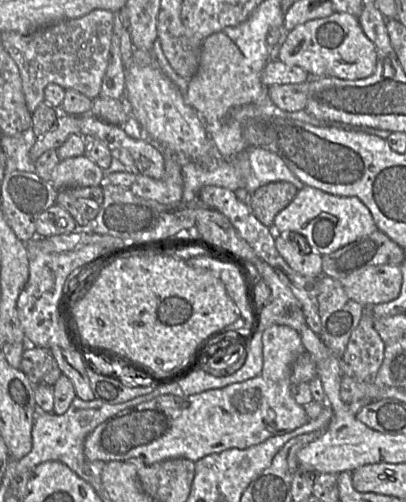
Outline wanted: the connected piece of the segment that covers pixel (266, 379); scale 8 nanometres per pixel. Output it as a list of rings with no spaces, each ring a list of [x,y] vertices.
[[[272,325],[262,332],[262,343],[263,368],[257,377],[194,395],[160,395],[131,406],[86,437],[85,457],[105,463],[126,462],[130,458],[140,458],[146,464],[172,458],[196,462],[228,449],[249,448],[306,424],[306,411],[291,394],[292,366],[305,352],[300,333],[286,325]]]

